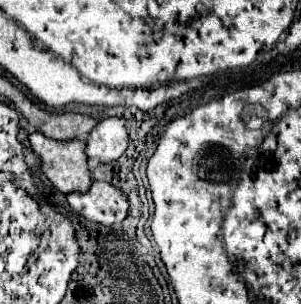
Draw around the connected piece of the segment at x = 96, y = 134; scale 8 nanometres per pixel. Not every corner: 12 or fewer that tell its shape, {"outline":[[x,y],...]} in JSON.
{"outline":[[124,117],[102,119],[88,135],[86,155],[116,161],[128,147]]}

